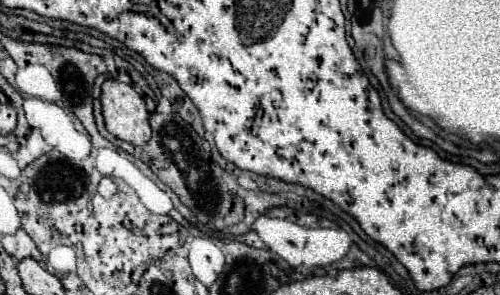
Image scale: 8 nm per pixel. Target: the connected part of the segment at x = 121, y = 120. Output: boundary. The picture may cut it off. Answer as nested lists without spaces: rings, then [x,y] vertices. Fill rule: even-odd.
[[[107,79],[101,87],[105,127],[111,135],[131,145],[145,145],[151,137],[149,113],[143,97],[127,83]]]

